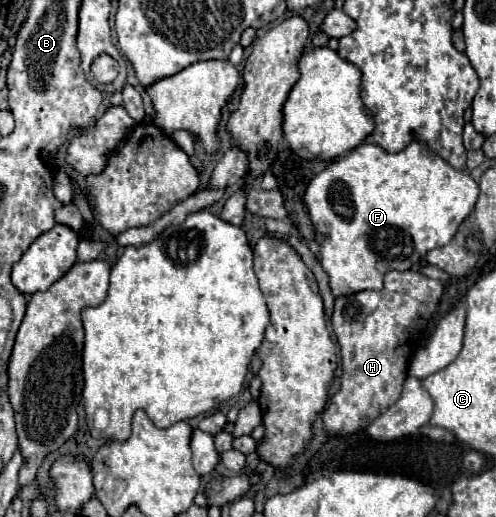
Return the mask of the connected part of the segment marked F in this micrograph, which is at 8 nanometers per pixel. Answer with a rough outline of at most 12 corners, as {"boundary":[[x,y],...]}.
{"boundary":[[415,140],[305,190],[333,296],[445,246],[477,182]]}

